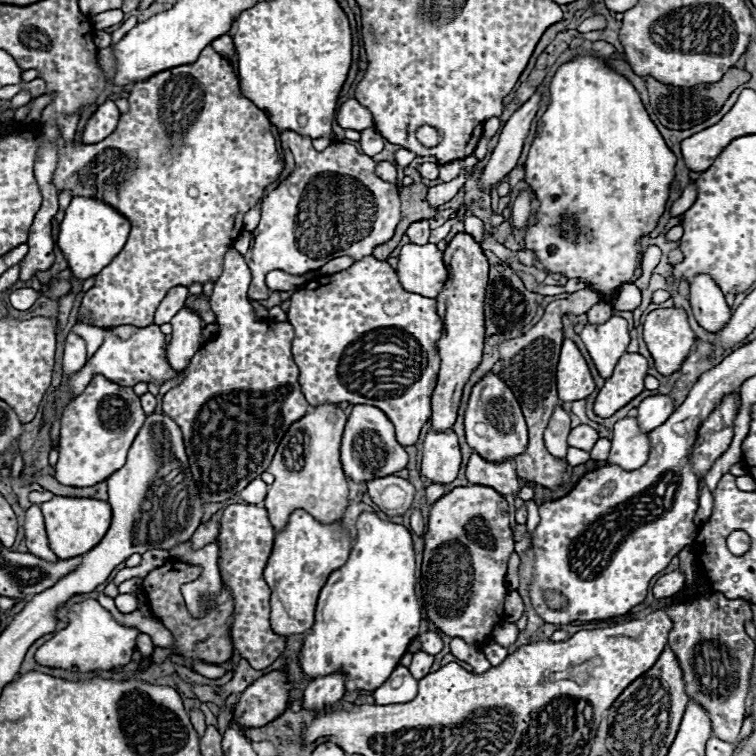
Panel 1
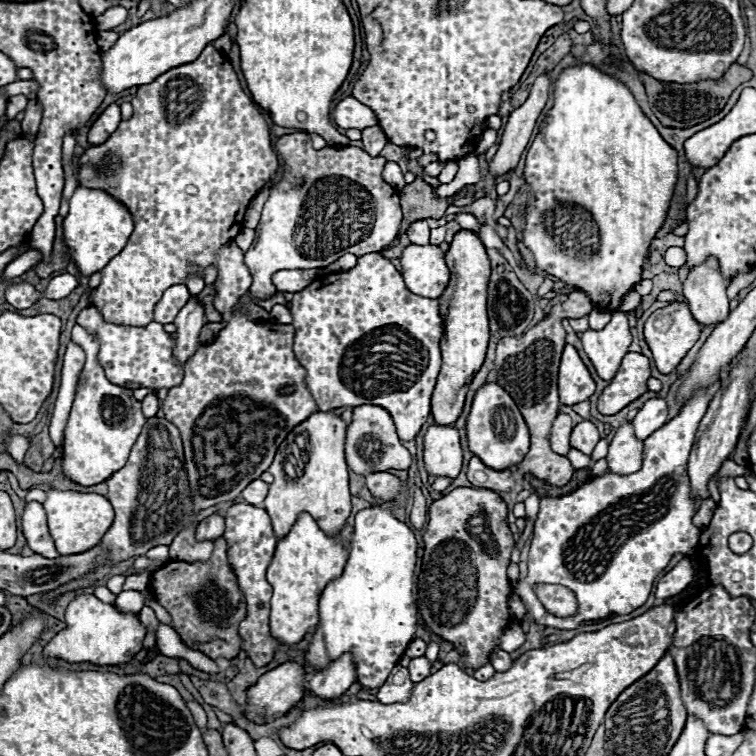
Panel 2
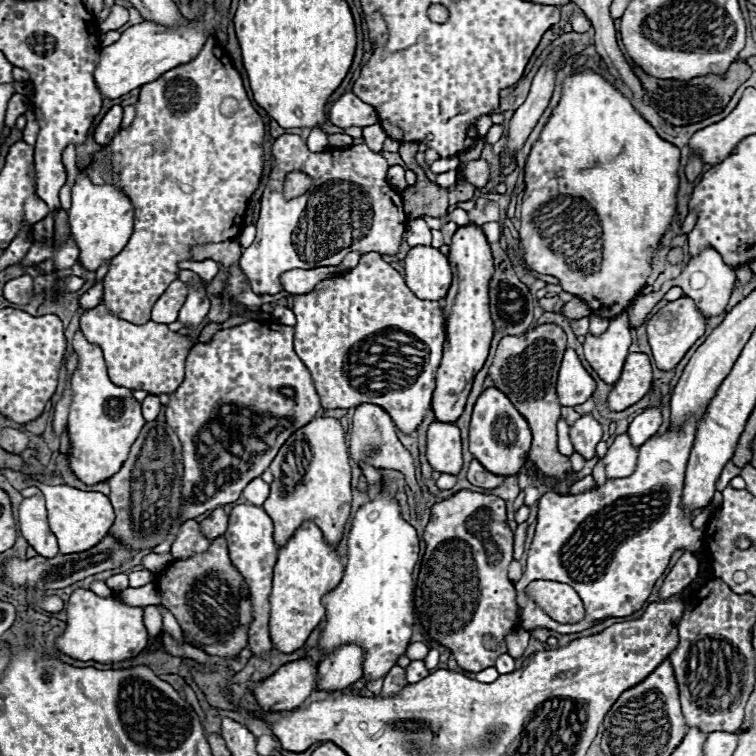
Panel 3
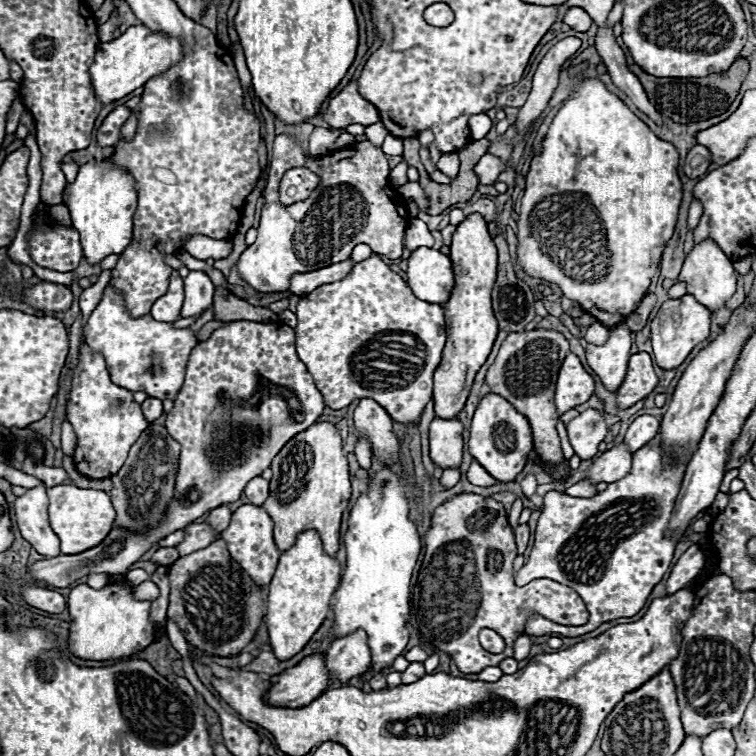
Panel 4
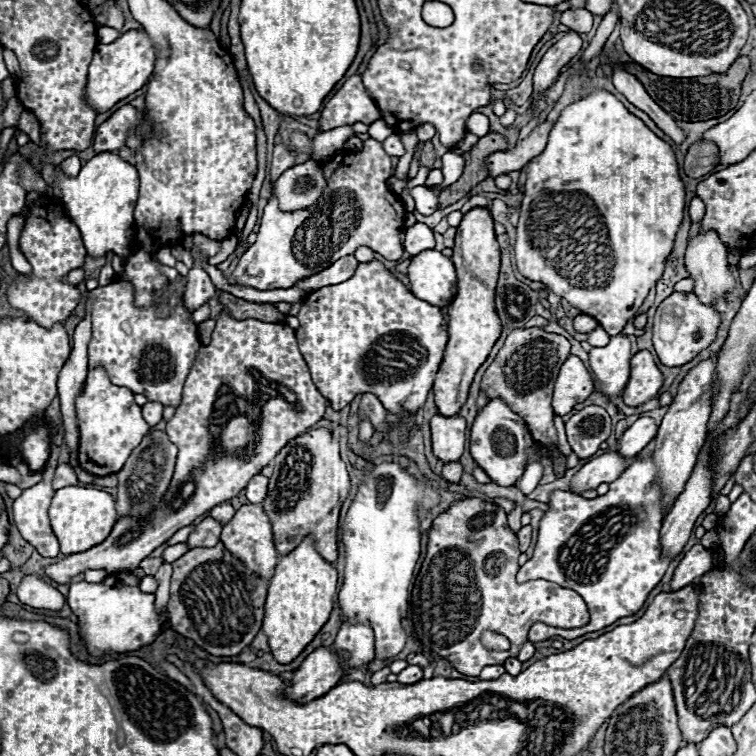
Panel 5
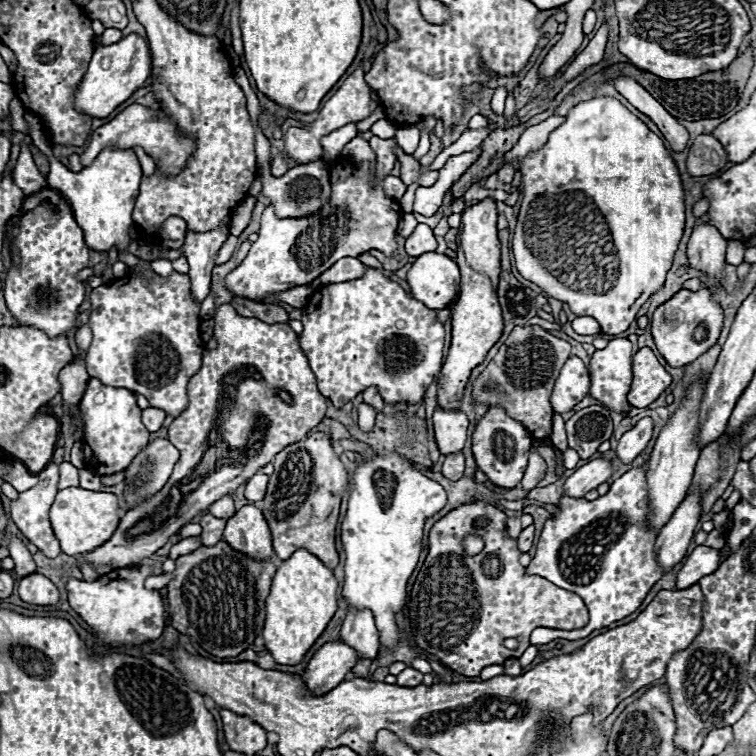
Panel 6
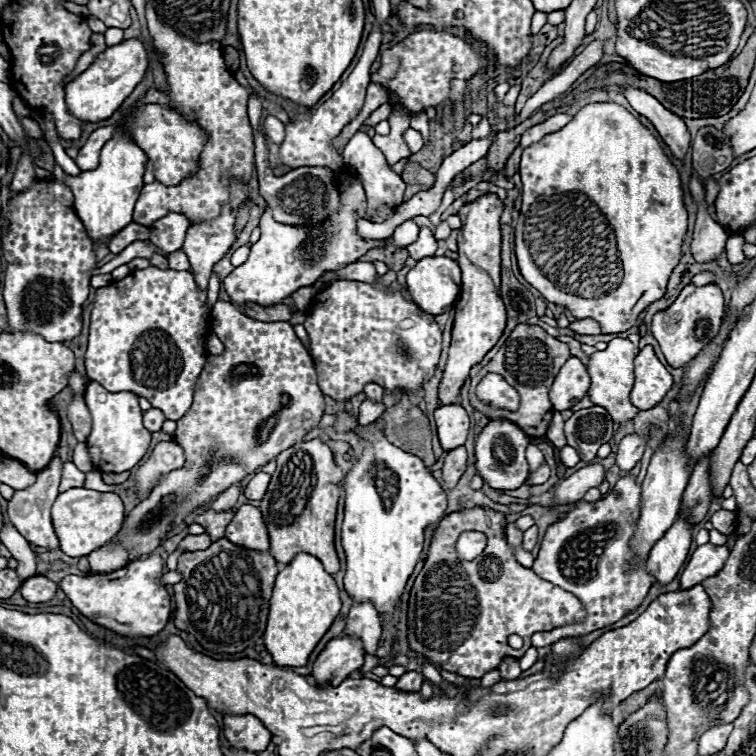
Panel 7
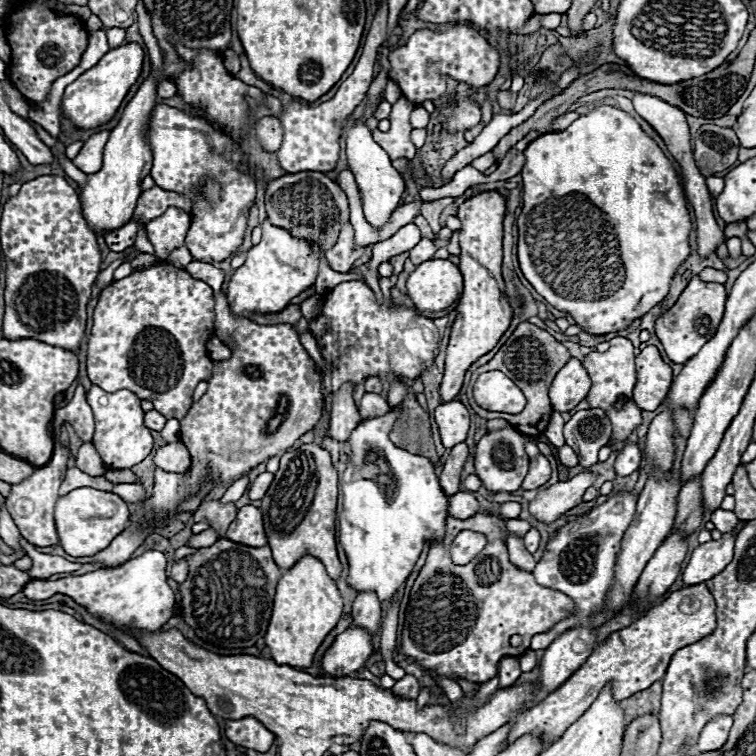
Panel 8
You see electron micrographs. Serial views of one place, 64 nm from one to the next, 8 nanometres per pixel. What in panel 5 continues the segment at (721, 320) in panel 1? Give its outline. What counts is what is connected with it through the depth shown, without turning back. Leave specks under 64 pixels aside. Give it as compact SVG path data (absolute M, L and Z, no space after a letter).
M716 232L698 234L686 250L686 272L694 280L694 294L702 304L714 306L716 300L726 298L736 280L730 272L728 250L718 240Z

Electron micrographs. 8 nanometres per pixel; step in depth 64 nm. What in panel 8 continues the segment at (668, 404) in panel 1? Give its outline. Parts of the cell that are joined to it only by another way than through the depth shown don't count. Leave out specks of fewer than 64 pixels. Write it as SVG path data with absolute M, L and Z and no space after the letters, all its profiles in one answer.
M626 442L624 448L618 452L618 458L616 458L616 464L614 464L616 474L618 474L618 476L628 476L628 474L632 474L634 470L638 470L640 460L642 460L642 450L638 448L638 444Z

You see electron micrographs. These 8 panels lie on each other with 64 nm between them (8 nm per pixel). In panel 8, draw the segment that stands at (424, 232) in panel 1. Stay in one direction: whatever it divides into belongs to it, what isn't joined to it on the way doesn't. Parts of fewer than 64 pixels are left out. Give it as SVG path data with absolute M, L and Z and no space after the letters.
M422 238L414 248L410 248L410 260L418 266L422 264L422 260L430 260L436 252L436 246L430 238Z

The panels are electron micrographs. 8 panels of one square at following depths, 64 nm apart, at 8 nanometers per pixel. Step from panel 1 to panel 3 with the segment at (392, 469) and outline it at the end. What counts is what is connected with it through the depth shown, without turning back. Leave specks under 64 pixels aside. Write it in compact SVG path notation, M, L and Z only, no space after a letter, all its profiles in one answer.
M360 404L354 412L354 422L350 428L350 448L348 448L350 458L360 466L362 462L374 468L390 468L404 472L406 478L414 480L414 464L412 464L412 454L400 444L396 436L396 426L392 418L384 412L384 408L378 408L376 404Z

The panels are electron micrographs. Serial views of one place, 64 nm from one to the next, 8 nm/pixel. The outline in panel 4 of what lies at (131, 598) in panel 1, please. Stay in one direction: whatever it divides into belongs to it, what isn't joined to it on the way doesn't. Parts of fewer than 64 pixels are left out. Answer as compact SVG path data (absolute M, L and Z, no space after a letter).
M142 582L140 586L136 586L134 590L134 598L136 600L148 600L148 602L154 602L154 600L158 600L158 596L160 596L160 590L158 590L158 586L154 584L154 582Z

